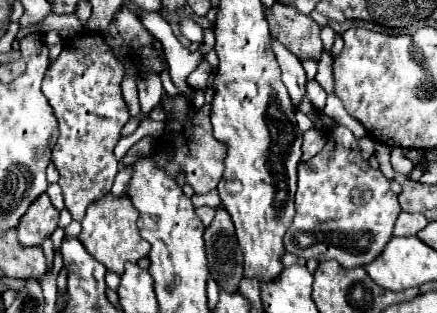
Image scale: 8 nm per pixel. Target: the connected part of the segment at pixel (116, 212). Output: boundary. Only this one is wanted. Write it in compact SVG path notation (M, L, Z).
M105 195L89 205L87 215L81 221L83 229L79 233L79 241L83 243L83 247L87 249L89 255L93 255L99 263L103 263L107 267L107 271L121 275L127 261L137 263L141 257L147 257L147 253L151 249L151 245L147 241L143 241L139 235L137 217L139 217L139 213L127 197Z

